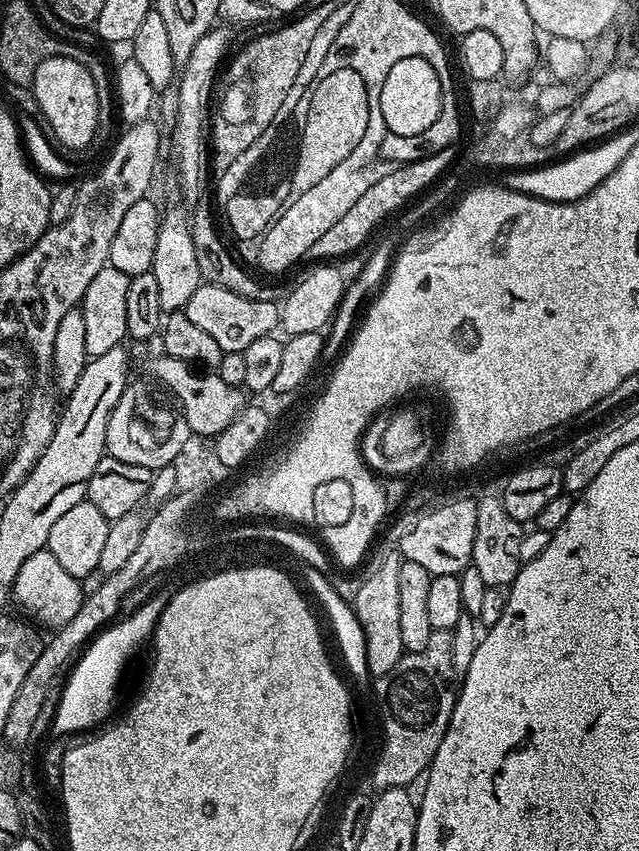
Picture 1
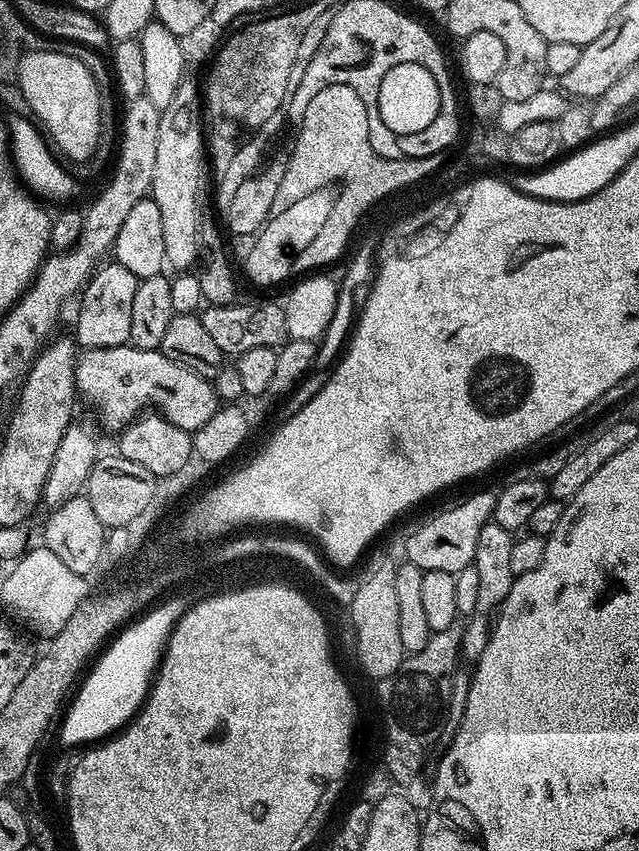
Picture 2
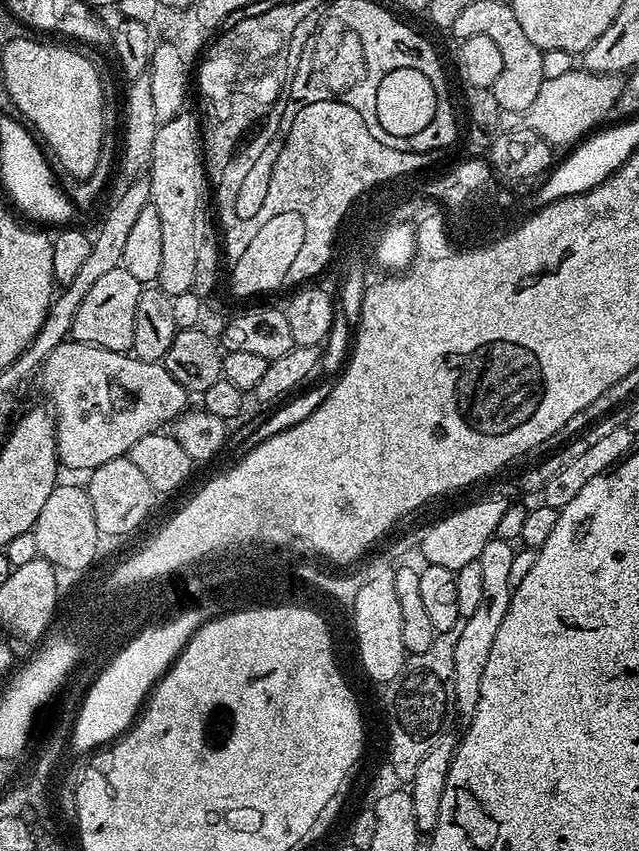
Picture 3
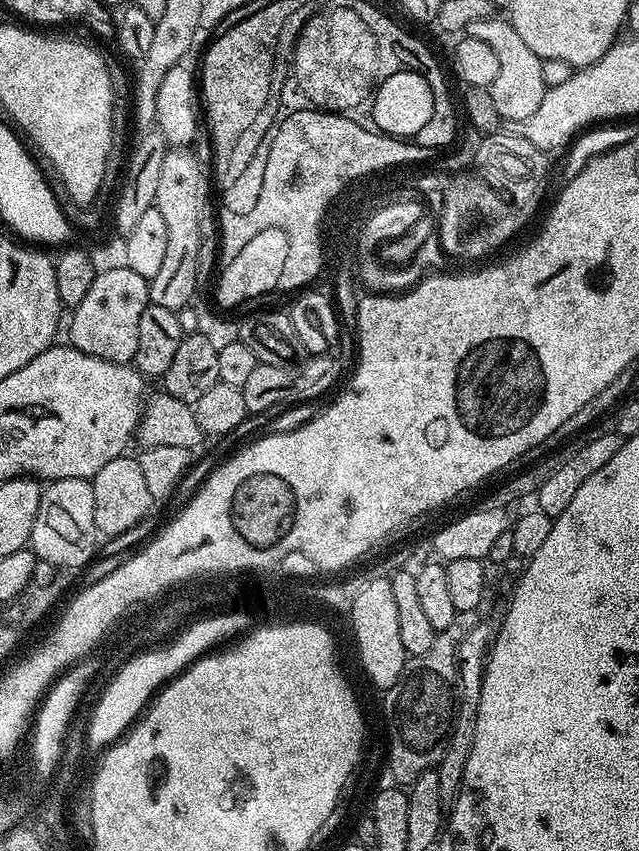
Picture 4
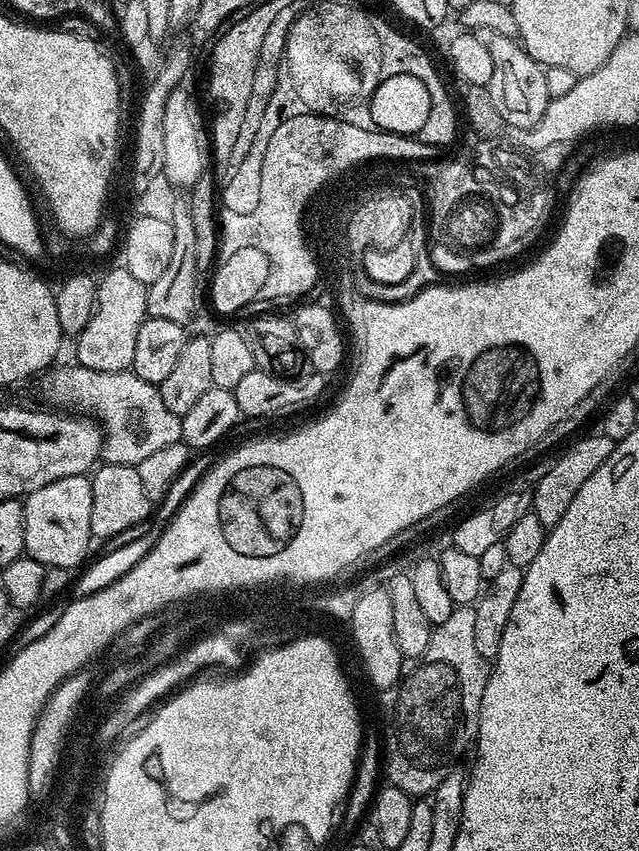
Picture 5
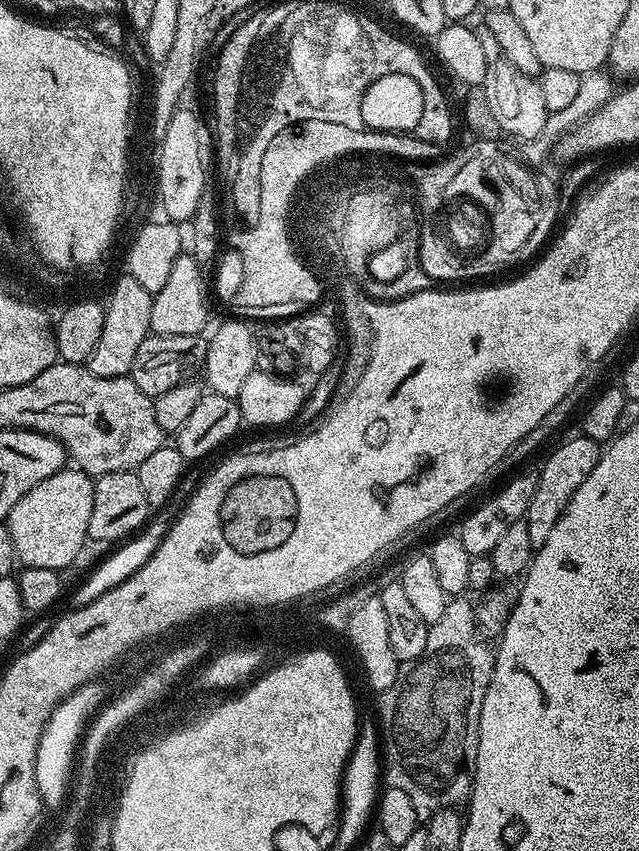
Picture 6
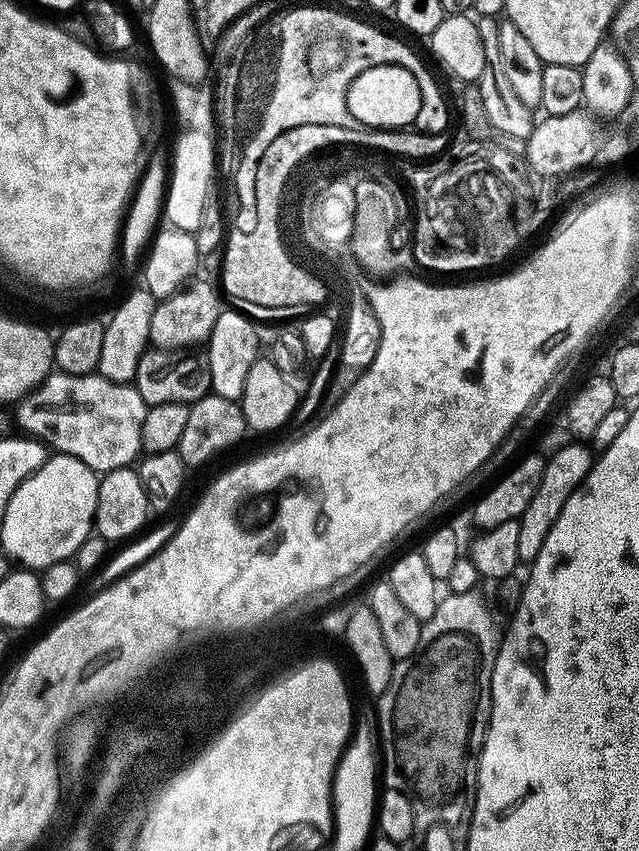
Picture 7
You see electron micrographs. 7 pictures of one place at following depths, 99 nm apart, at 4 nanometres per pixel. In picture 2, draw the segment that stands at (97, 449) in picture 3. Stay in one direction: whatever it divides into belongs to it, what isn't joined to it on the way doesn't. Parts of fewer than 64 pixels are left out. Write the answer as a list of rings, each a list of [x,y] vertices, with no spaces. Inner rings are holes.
[[[131,343],[81,351],[76,358],[76,391],[81,401],[89,400],[100,411],[99,423],[115,430],[123,430],[145,409],[155,409],[174,426],[195,434],[214,418],[218,407],[213,381],[178,366],[178,362],[170,362],[157,349],[133,348]]]

